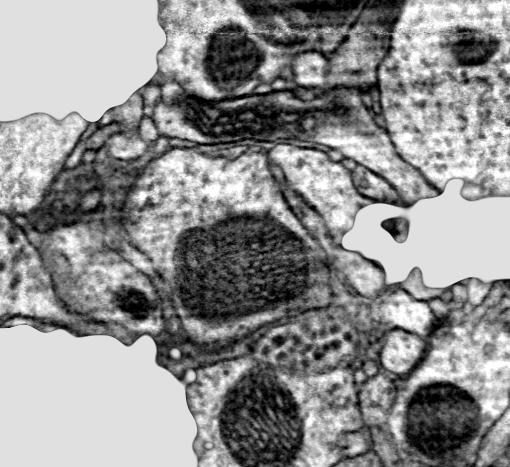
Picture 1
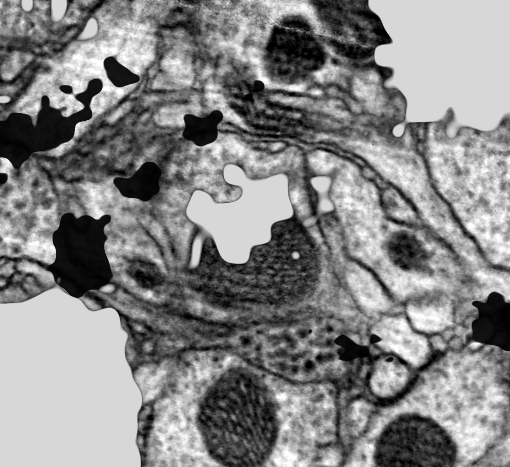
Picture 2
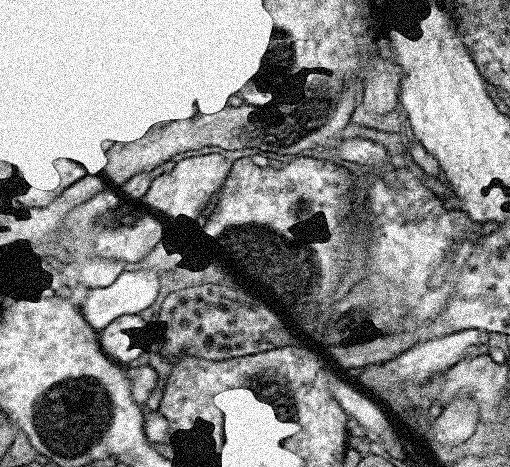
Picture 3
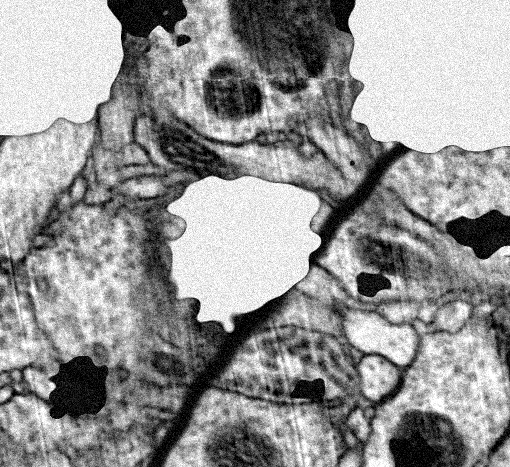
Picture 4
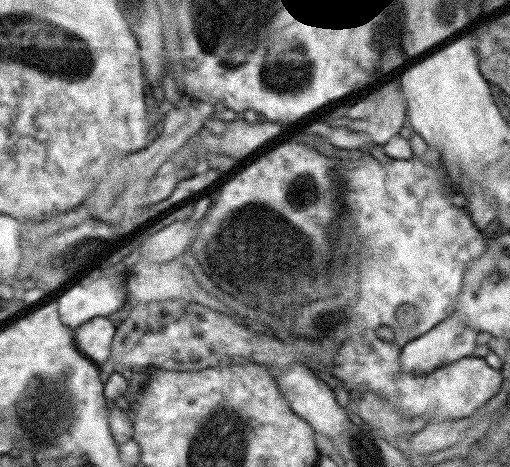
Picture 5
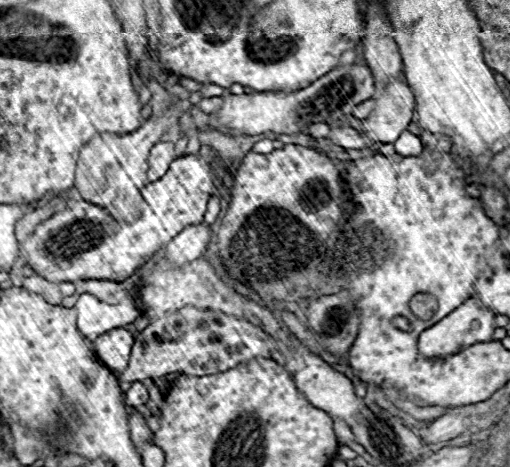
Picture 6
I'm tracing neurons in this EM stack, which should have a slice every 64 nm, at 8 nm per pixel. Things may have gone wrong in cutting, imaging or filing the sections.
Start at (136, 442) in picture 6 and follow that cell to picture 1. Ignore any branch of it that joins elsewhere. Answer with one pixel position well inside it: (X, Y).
(353, 444)

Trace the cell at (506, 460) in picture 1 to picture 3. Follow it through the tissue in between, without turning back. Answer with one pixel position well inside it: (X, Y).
(22, 453)

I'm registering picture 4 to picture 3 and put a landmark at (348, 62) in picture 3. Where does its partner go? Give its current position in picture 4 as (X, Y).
(150, 102)

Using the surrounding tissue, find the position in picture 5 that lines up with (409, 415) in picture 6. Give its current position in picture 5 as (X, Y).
(390, 428)

